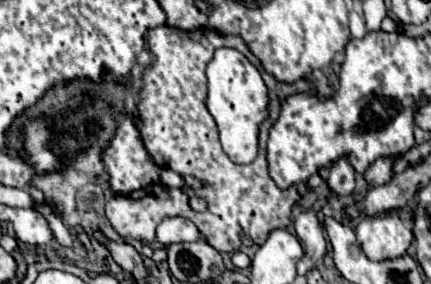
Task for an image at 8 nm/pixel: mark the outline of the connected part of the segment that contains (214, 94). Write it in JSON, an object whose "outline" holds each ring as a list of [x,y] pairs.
{"outline":[[[220,47],[214,51],[206,67],[208,77],[208,97],[206,107],[216,119],[220,131],[220,143],[226,155],[234,163],[250,163],[258,153],[258,131],[260,125],[268,119],[268,87],[260,71],[236,49]]]}

